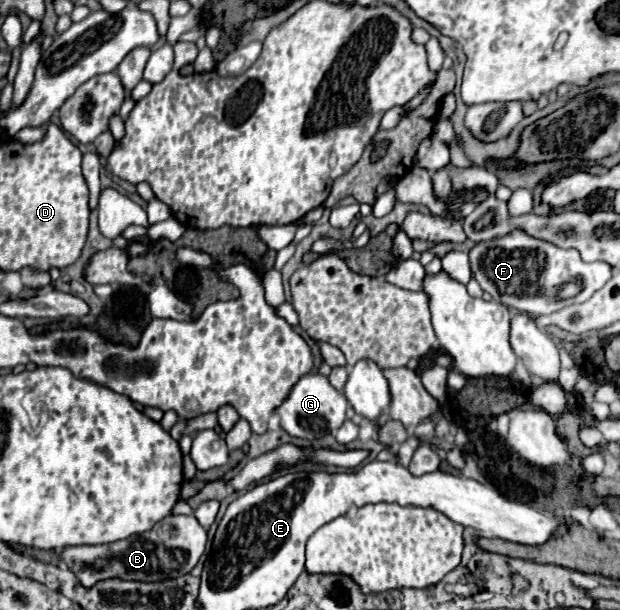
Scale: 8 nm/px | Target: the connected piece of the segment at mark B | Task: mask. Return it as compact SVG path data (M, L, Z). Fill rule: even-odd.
M168 515L154 529L132 535L122 541L104 545L76 545L64 547L60 559L74 573L80 587L90 589L98 581L106 579L126 579L126 581L166 581L176 579L194 569L206 547L206 529L196 523L194 515ZM160 547L164 551L160 551Z

